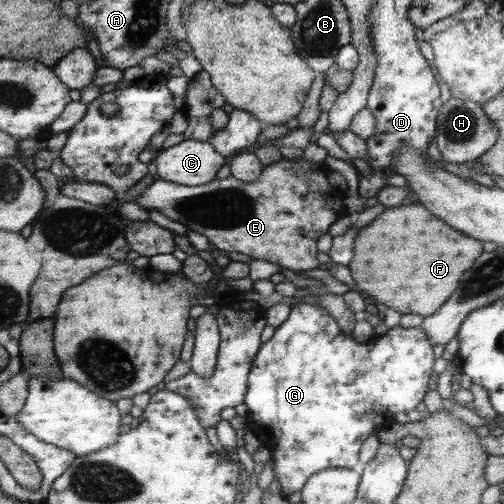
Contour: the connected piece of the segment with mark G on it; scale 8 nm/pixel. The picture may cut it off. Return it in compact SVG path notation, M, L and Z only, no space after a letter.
M307 303L294 304L286 322L275 327L274 335L264 342L264 348L259 348L259 352L255 356L254 366L248 375L247 395L243 402L248 406L248 413L244 416L247 426L258 434L261 444L269 449L272 454L274 481L280 483L280 494L288 496L293 492L303 490L308 479L324 469L354 468L359 460L362 443L370 434L378 433L378 431L384 429L384 426L392 425L396 412L408 413L410 410L416 410L416 406L422 402L422 398L428 390L428 382L430 382L430 376L432 376L434 361L436 361L436 356L432 352L430 339L420 327L404 328L397 325L388 329L386 334L375 336L370 342L356 342L356 338L352 336L352 333L344 334L340 330L338 322L334 322L334 317L324 307Z

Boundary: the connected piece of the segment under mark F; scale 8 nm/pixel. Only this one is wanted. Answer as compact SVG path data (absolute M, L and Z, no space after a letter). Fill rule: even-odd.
M408 203L397 207L388 207L372 224L361 228L353 245L353 259L347 267L351 270L352 278L360 290L380 300L388 308L400 314L434 314L458 288L462 274L478 260L482 254L482 242L464 236L462 232L450 228L440 218L430 214L423 204Z

